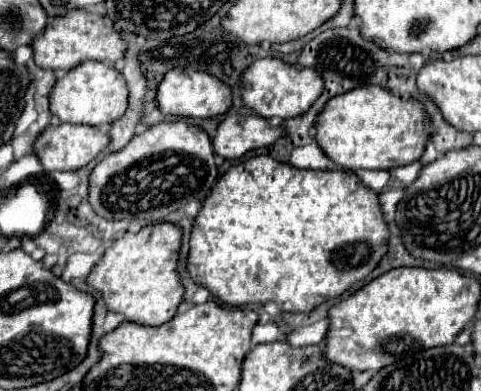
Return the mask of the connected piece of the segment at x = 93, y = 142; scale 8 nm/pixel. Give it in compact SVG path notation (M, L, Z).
M62 123L56 127L54 125L46 127L34 141L32 149L34 149L34 155L38 157L40 165L44 167L44 171L74 171L78 167L88 165L106 147L106 143L108 143L108 135L104 131L100 131L98 127Z

